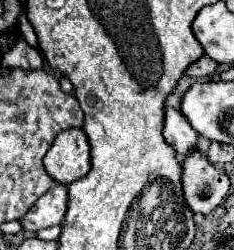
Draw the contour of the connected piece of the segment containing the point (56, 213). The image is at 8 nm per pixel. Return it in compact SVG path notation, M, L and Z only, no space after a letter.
M56 183L48 193L44 193L36 205L20 219L22 229L40 231L44 227L60 225L68 207L68 187Z

